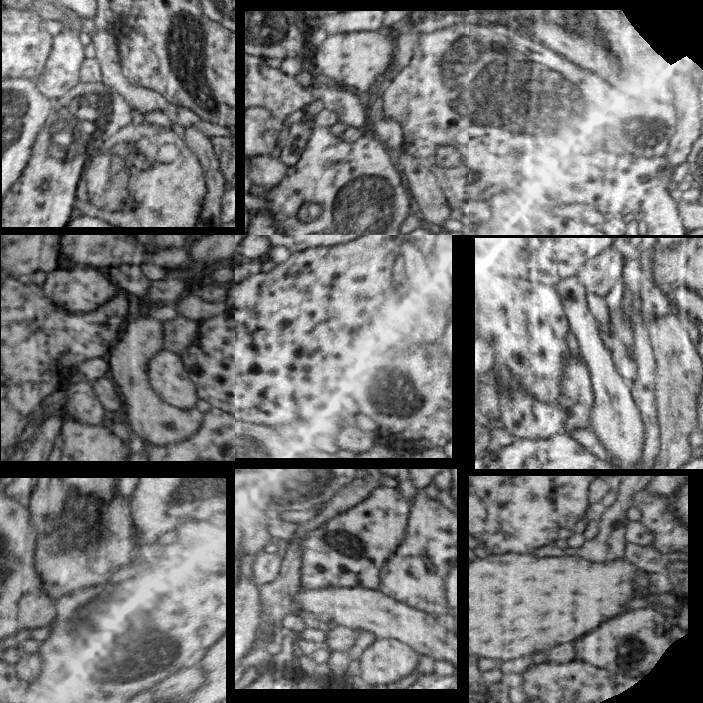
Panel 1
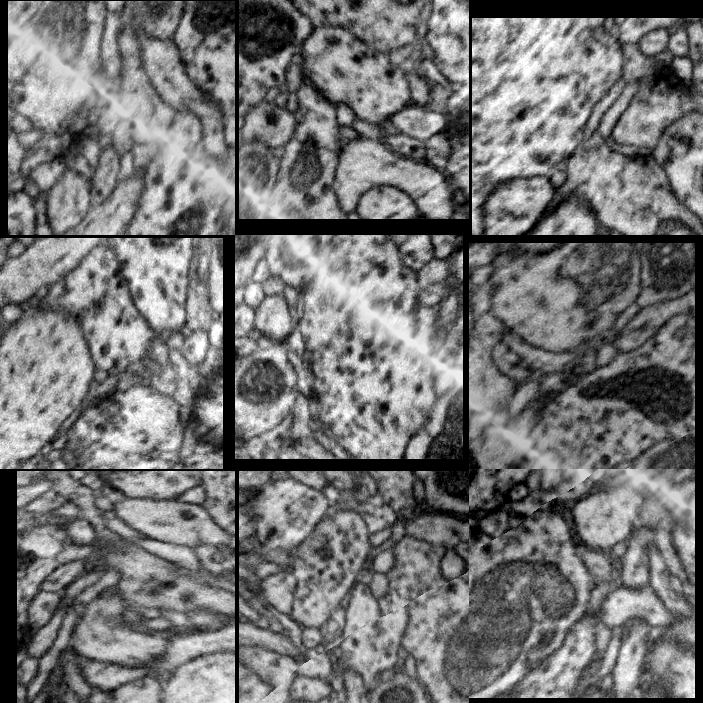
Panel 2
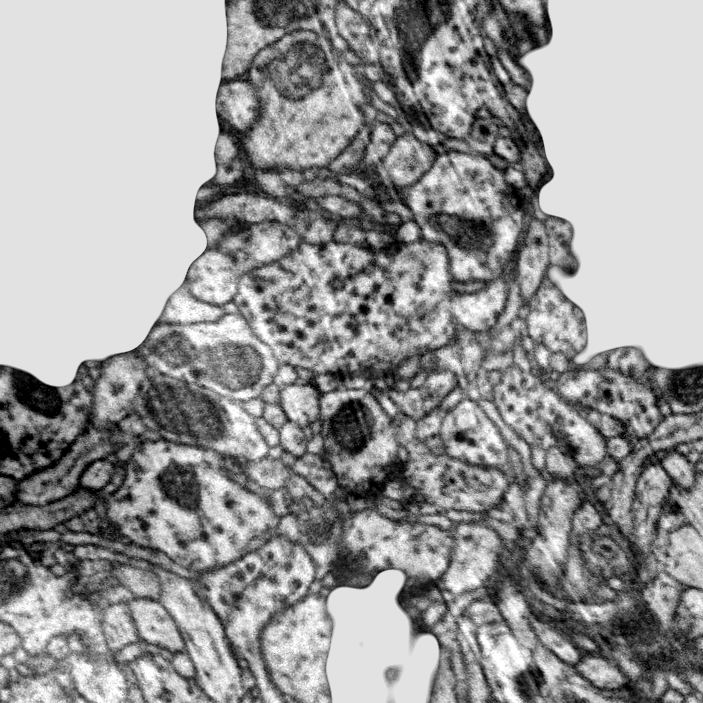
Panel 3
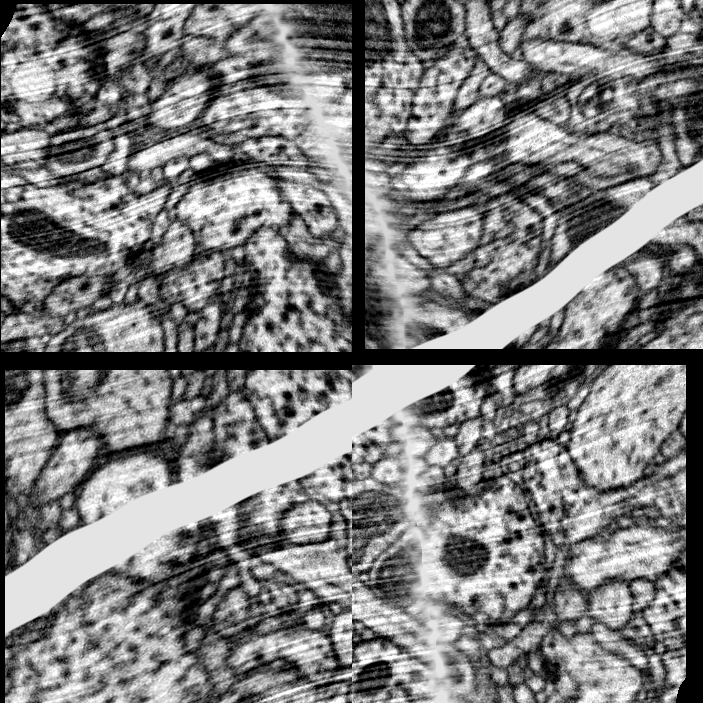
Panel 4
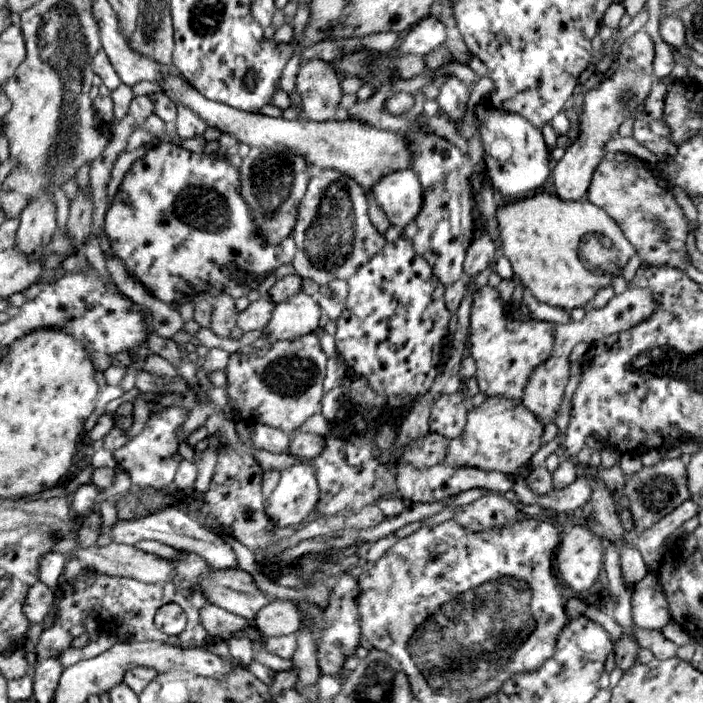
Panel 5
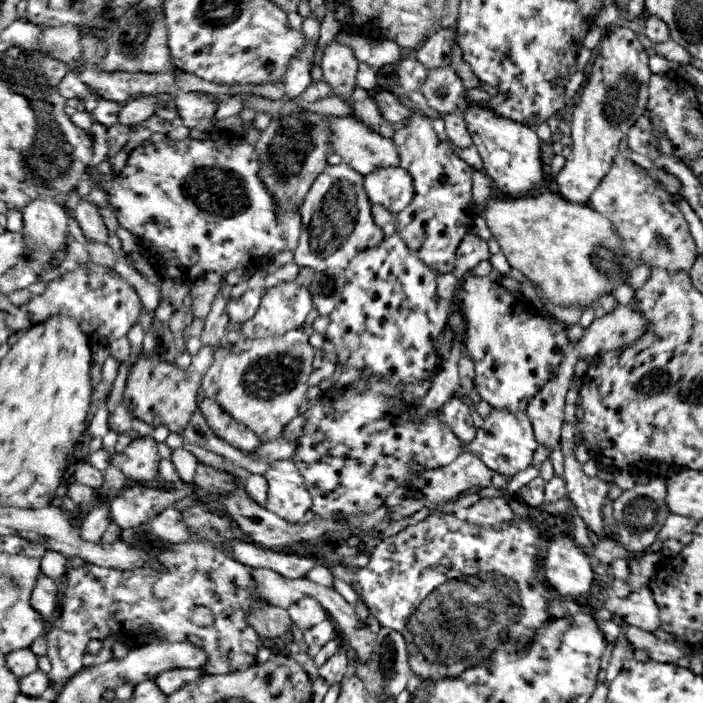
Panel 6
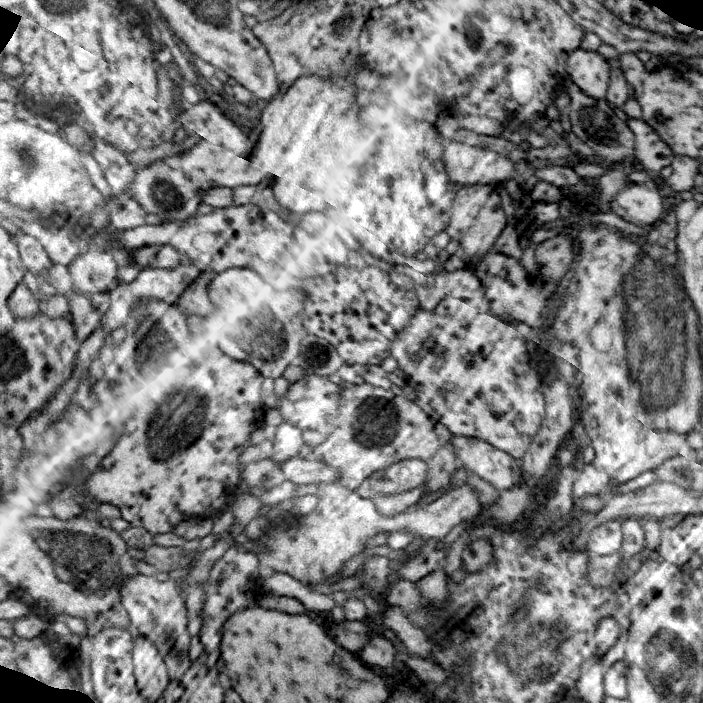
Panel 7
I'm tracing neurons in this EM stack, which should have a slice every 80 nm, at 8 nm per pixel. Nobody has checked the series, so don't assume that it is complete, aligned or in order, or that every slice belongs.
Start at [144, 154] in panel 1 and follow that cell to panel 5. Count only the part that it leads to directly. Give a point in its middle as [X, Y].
[568, 252]

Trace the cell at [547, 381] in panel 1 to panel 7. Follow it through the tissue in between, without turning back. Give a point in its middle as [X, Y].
[500, 468]

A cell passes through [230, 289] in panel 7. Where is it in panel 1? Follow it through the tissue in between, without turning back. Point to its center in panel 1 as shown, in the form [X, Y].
[171, 382]

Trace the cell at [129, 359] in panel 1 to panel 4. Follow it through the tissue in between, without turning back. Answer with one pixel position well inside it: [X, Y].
[320, 567]

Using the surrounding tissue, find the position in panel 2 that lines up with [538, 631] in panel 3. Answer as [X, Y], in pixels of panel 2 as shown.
[72, 561]

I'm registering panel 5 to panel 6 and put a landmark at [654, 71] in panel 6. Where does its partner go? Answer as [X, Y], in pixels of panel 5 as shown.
[662, 69]

